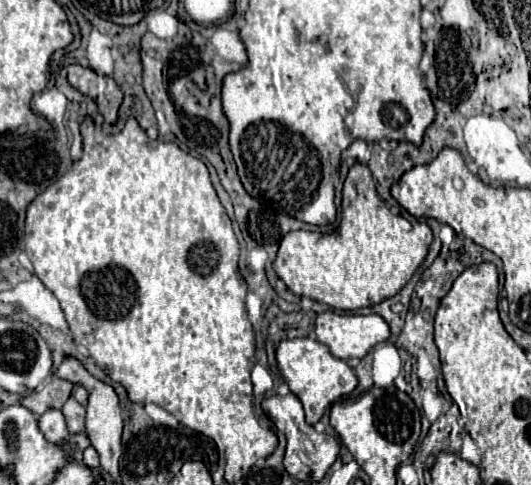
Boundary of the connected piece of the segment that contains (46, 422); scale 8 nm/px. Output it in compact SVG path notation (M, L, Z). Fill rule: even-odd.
M48 410L46 414L40 416L38 420L40 430L46 434L46 440L54 442L54 444L66 444L70 438L70 432L66 428L64 416L60 410Z

